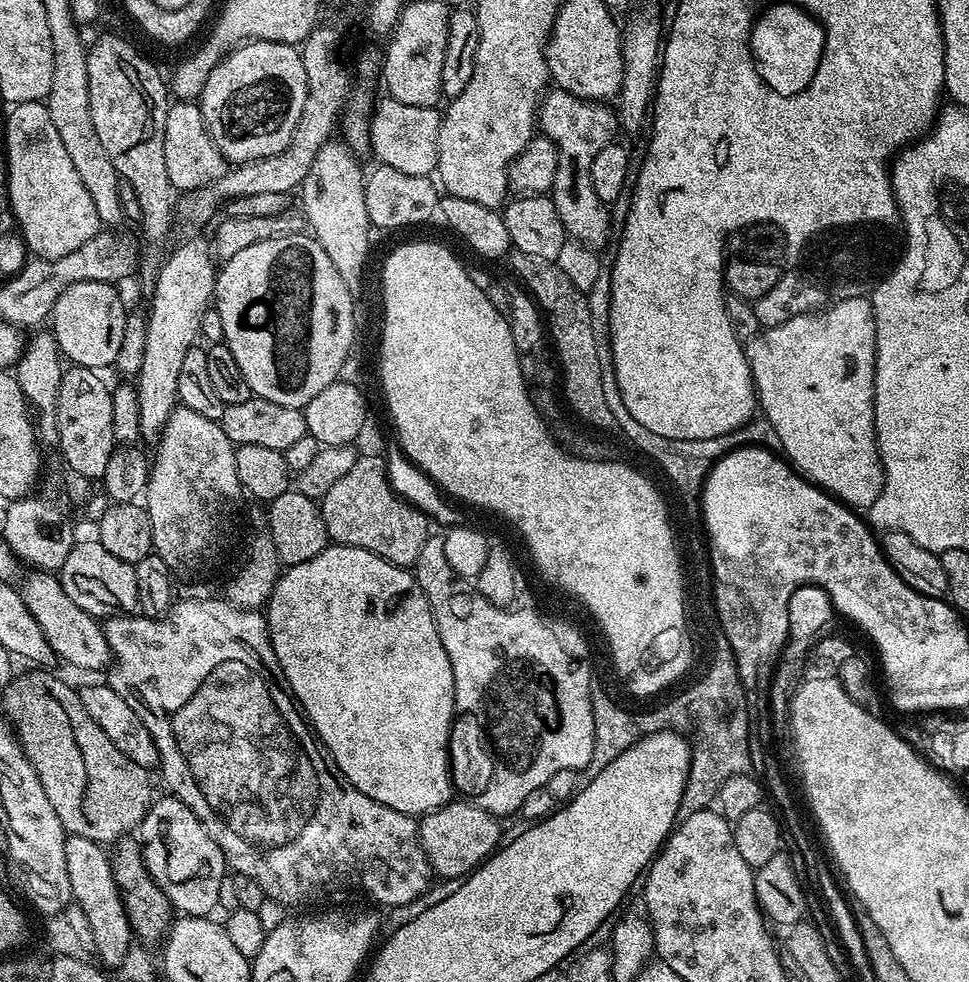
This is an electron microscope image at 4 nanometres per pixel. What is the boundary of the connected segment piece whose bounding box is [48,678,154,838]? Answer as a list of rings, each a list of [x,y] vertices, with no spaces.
[[[54,678],[48,680],[49,688],[55,700],[62,704],[66,718],[73,728],[74,742],[82,754],[85,766],[84,809],[86,818],[96,824],[108,823],[110,831],[116,838],[123,837],[127,828],[135,829],[143,821],[148,809],[152,807],[154,793],[152,793],[152,780],[149,769],[138,766],[138,762],[130,762],[110,738],[106,738],[106,730],[90,718],[88,711],[82,706],[79,695],[71,692],[66,685]]]

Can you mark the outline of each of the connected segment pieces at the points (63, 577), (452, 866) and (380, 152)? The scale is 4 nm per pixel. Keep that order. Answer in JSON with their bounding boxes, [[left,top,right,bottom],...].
[[58,539,138,612],[418,798,501,878],[370,98,442,176]]

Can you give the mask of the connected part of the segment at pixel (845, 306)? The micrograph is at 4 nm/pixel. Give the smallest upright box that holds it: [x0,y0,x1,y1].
[746,295,885,509]

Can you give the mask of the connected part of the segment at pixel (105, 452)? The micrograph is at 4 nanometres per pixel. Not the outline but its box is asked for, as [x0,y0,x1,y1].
[56,367,117,481]

